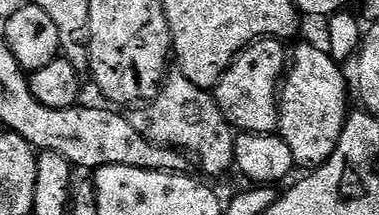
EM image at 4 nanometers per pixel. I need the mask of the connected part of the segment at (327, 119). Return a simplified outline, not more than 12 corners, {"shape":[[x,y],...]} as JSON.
{"shape":[[299,45],[281,82],[278,136],[318,169],[349,120],[347,77]]}

